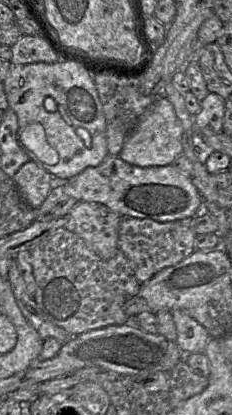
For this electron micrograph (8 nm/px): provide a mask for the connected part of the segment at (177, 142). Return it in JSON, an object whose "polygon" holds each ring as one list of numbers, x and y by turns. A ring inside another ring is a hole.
{"polygon":[[163,95,157,96,153,104,139,119,136,127,127,136,119,153,123,161,138,167,172,165,182,154,182,123,172,103]]}

